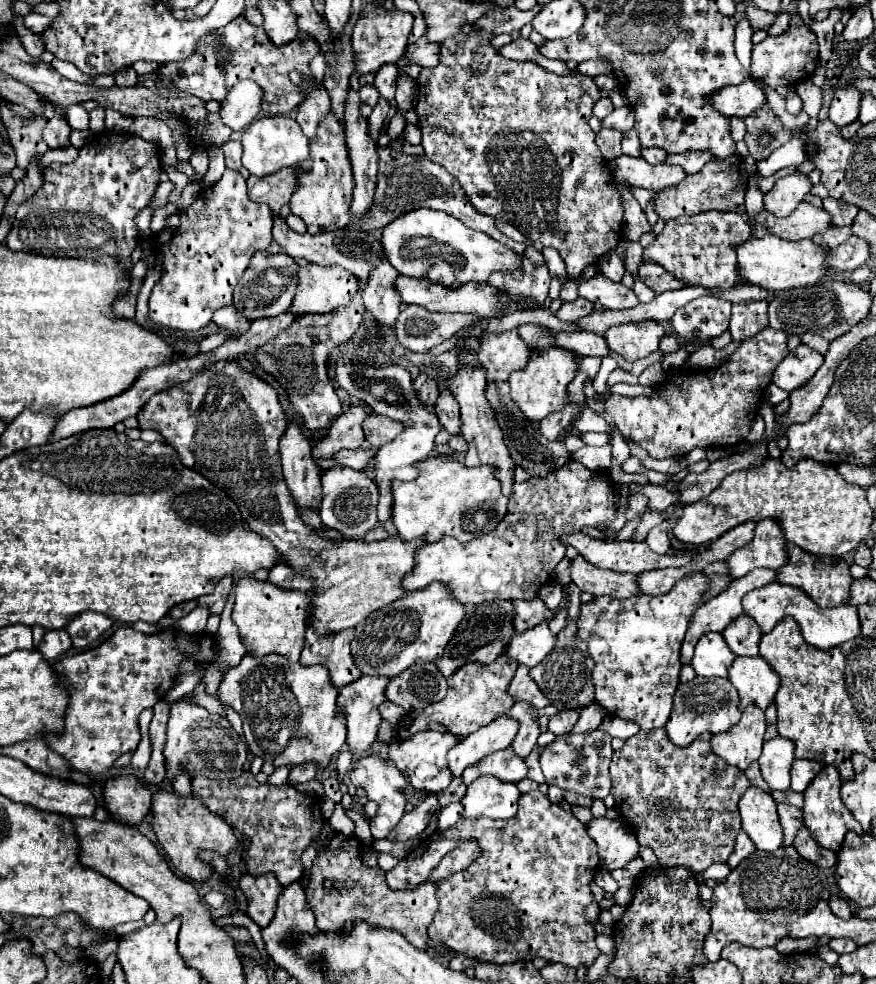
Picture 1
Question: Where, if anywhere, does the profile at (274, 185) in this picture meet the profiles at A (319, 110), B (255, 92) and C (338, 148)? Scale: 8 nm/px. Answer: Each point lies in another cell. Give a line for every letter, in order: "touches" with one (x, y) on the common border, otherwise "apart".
A: apart
B: apart
C: touches (297, 185)

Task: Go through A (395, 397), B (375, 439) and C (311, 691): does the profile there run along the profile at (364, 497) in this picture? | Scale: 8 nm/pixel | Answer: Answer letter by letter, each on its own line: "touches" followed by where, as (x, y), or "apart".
A: touches (377, 501)
B: apart
C: apart

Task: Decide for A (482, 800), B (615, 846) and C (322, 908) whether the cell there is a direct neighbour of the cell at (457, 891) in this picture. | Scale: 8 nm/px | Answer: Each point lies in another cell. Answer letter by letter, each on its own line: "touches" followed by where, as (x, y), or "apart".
A: touches (494, 818)
B: touches (596, 845)
C: touches (439, 881)

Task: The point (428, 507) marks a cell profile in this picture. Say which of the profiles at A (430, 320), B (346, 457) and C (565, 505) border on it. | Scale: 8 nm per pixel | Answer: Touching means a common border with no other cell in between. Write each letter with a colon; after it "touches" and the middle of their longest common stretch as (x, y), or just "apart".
A: apart
B: apart
C: touches (475, 537)

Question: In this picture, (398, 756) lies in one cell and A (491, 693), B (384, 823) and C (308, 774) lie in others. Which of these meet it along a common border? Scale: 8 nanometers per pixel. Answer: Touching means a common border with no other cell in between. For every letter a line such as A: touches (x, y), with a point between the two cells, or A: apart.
A: touches (413, 735)
B: touches (400, 771)
C: apart

